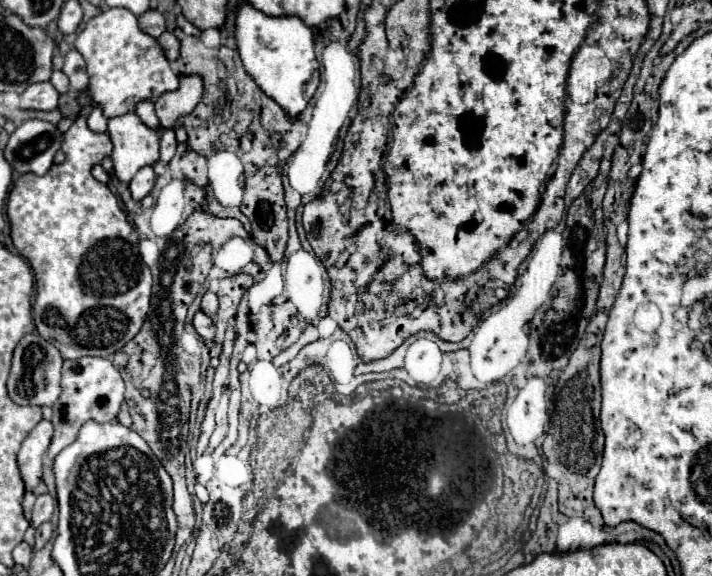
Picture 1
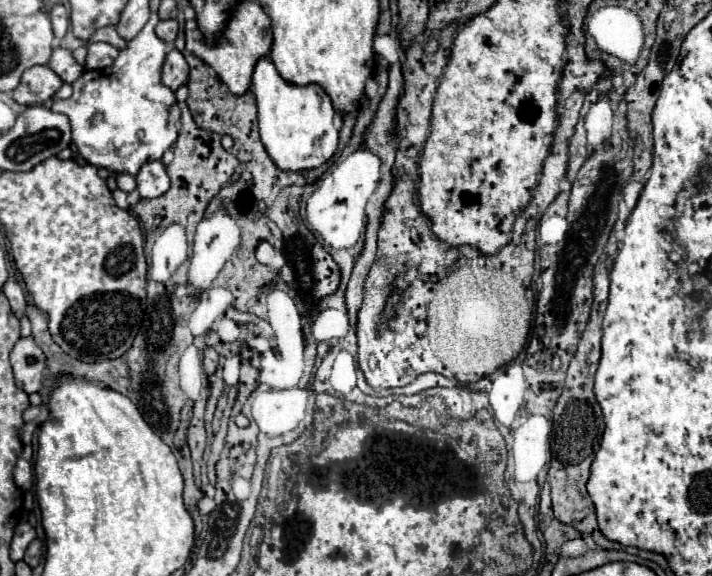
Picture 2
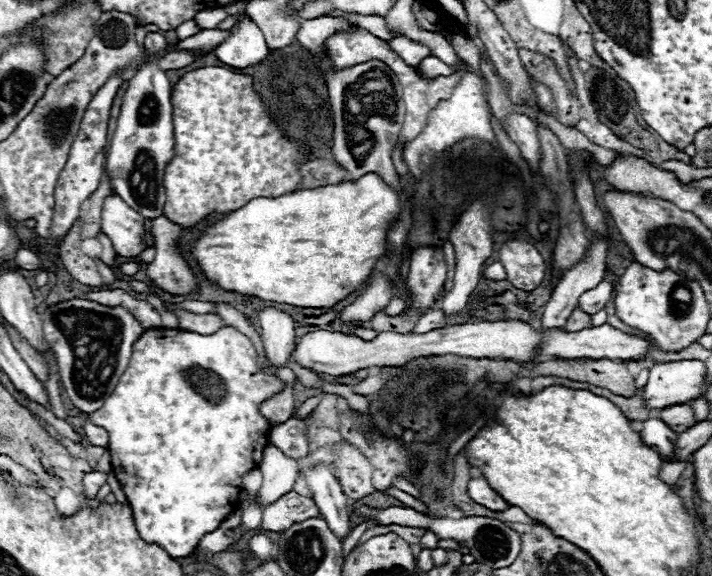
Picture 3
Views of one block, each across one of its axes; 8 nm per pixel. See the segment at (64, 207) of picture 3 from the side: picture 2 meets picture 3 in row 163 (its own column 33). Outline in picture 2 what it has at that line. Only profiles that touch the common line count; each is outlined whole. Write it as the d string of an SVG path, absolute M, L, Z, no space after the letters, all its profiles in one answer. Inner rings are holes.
M32 66L22 74L22 80L12 96L18 104L34 106L50 100L60 86L62 80L48 66Z

